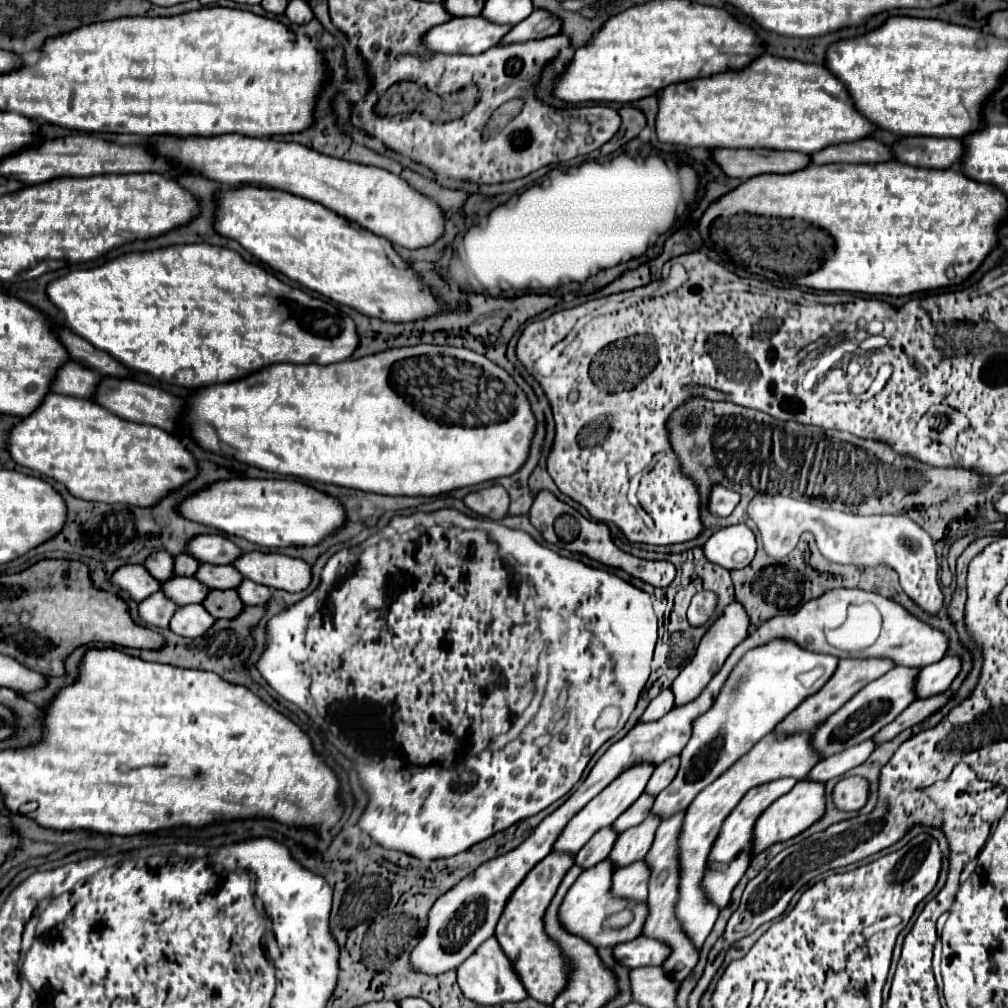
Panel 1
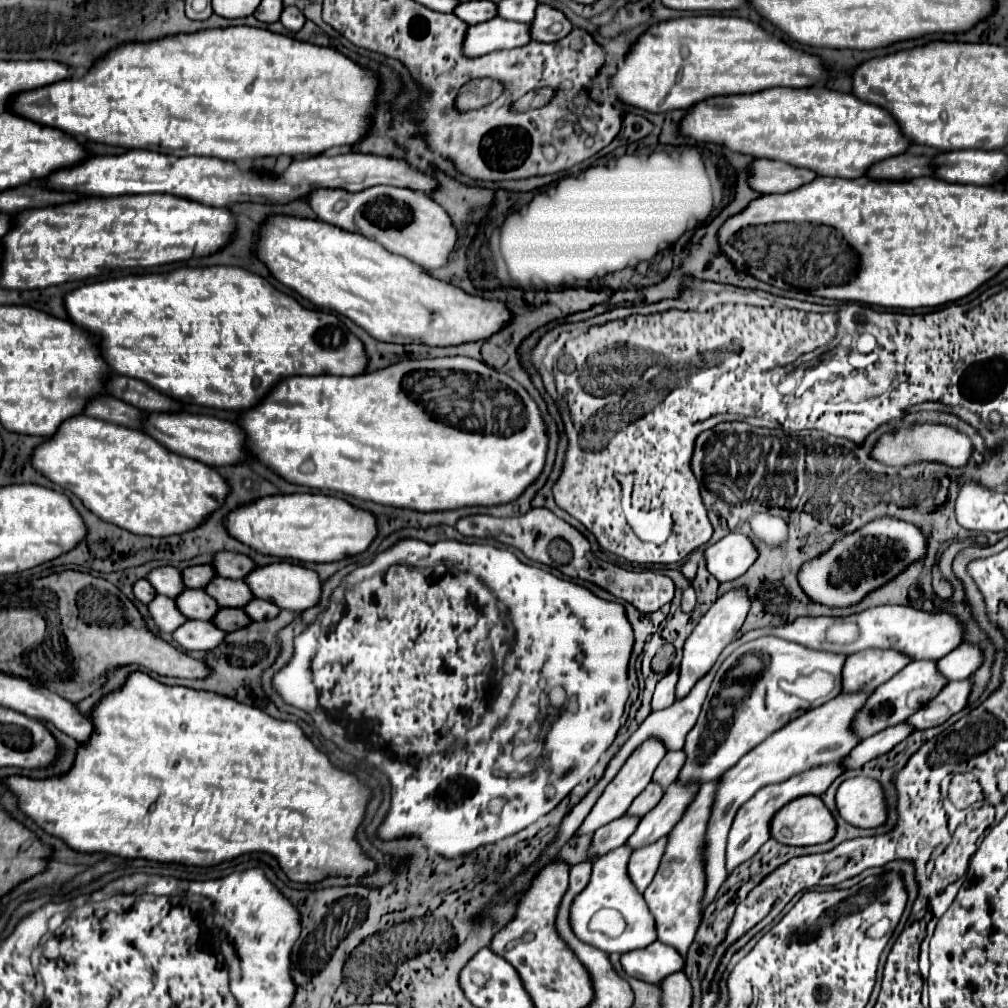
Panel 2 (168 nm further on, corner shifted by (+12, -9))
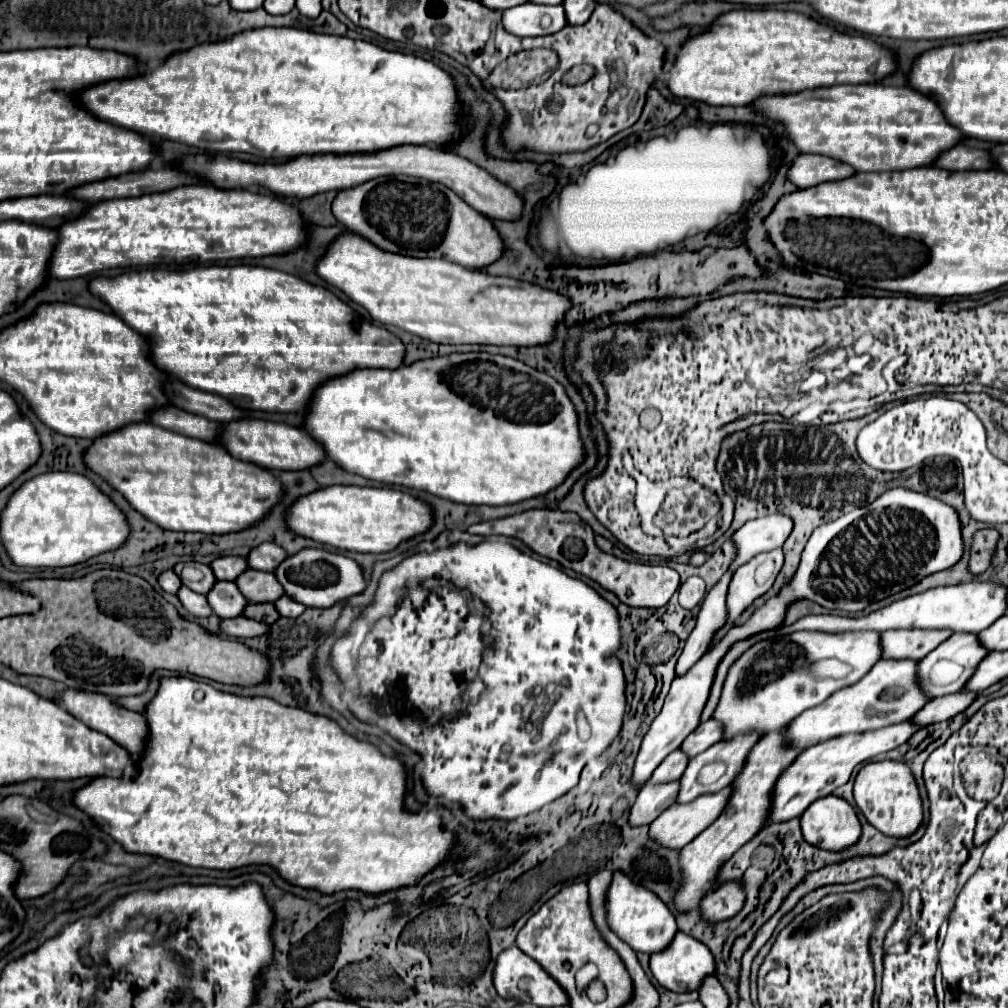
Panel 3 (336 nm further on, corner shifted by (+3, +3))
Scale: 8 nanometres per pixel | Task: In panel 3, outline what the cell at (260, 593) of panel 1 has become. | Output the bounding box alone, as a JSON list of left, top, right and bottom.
[275,596,305,618]

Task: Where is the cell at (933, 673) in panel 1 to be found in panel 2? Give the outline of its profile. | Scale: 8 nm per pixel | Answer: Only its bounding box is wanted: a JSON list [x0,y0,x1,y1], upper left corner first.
[938,644,984,680]

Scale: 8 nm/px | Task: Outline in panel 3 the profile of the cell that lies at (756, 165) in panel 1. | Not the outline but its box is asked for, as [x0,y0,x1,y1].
[787,154,855,188]

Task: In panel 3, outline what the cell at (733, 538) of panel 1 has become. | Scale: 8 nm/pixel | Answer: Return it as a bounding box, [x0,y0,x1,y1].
[729,514,793,574]

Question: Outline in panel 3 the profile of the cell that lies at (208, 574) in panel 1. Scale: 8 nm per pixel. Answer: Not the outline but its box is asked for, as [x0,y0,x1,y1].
[235,570,285,602]

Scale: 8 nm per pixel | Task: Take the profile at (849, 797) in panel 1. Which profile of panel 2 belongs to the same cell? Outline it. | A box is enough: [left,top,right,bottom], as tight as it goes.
[836,776,888,828]

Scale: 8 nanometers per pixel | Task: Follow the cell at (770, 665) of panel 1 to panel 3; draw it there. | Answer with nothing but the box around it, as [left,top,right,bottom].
[713,632,879,740]

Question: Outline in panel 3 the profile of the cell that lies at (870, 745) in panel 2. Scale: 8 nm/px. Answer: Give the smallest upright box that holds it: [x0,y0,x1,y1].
[909,690,977,726]

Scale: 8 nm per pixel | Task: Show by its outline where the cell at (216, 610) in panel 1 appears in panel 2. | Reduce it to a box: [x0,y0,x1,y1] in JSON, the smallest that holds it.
[214,608,250,632]

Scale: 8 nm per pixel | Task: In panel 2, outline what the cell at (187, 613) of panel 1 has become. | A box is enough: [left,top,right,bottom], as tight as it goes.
[174,620,226,650]

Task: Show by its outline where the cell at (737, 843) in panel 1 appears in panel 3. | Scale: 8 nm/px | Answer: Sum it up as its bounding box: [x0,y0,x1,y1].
[761,722,919,828]

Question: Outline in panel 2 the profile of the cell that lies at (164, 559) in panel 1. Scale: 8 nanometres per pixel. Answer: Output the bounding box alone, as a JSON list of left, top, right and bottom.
[148,566,186,598]

